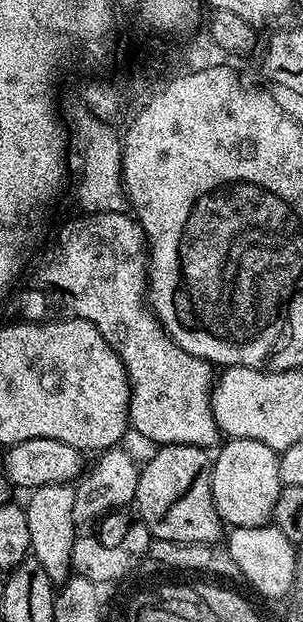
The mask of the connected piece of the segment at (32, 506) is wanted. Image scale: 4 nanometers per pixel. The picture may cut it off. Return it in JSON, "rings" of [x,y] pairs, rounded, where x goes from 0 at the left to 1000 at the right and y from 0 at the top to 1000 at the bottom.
{"rings":[[[218,775],[149,778],[99,789],[86,801],[83,818],[96,836],[96,862],[102,863],[99,895],[122,899],[135,913],[149,913],[172,937],[205,939],[241,923],[234,895],[241,894],[241,875],[254,863],[254,841],[241,830],[248,783]]]}

